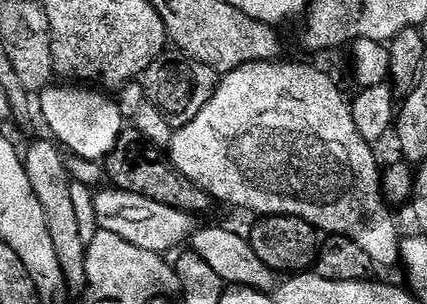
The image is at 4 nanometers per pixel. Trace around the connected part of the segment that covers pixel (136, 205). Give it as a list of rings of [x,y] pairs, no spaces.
[[[106,187],[106,192],[98,191],[94,195],[95,218],[97,219],[98,229],[110,231],[117,234],[123,241],[129,242],[132,246],[137,246],[142,250],[169,254],[172,248],[177,248],[181,243],[188,241],[195,231],[194,217],[187,212],[180,212],[171,206],[163,206],[163,202],[151,202],[151,198],[143,198],[139,194],[130,192],[118,192],[116,188]]]

